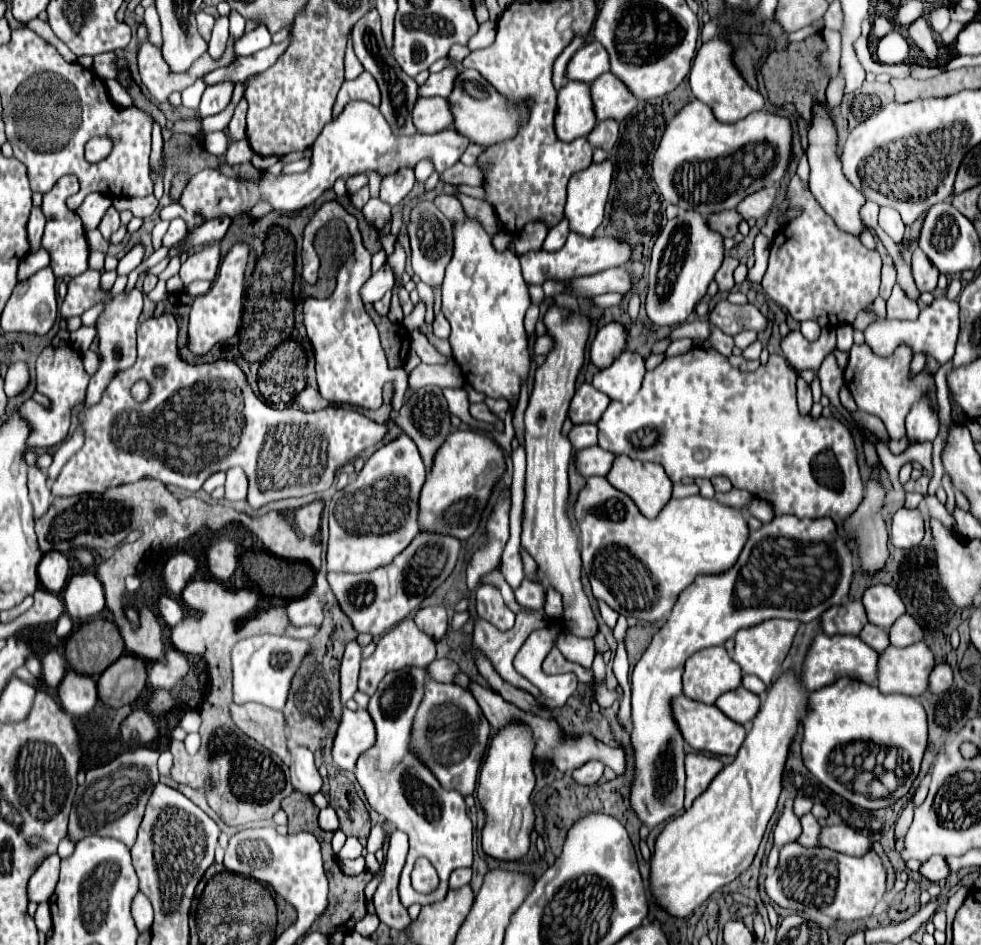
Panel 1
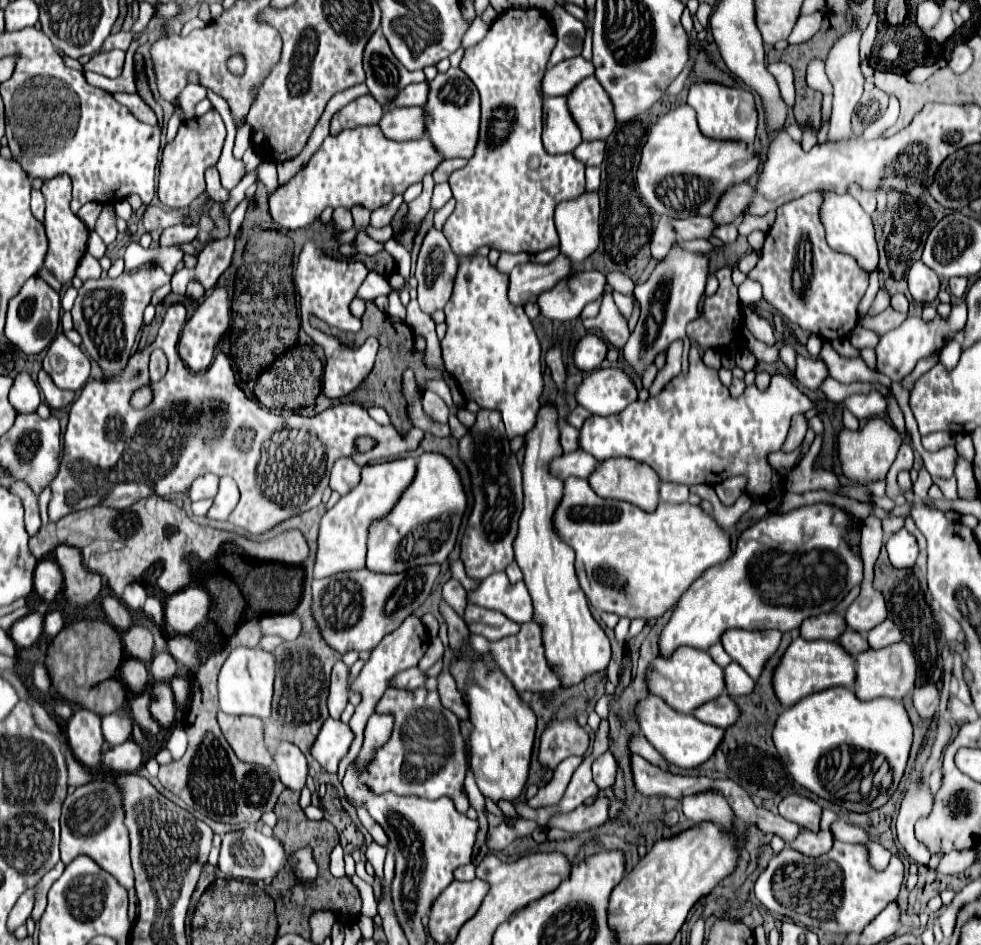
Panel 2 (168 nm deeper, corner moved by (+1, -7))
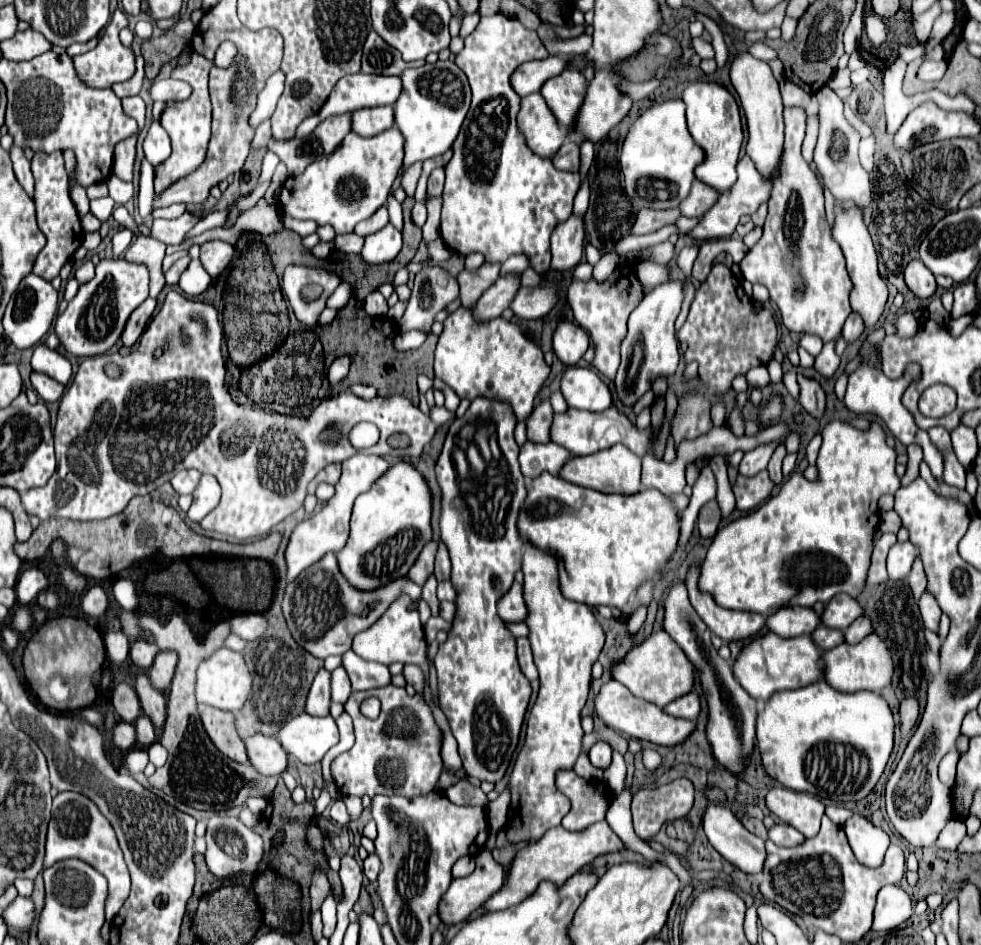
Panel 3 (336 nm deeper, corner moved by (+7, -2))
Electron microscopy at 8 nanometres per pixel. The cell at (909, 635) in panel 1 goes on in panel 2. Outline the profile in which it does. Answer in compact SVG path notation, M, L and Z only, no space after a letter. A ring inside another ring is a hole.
M884 620L884 622L880 622L878 626L874 626L874 628L868 632L866 640L868 640L868 646L876 650L876 648L884 648L884 646L890 646L892 642L902 640L902 634L900 634L900 630L894 626L892 620Z

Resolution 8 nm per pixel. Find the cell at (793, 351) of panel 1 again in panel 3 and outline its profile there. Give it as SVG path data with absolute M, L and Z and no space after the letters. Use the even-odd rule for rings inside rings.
M798 373L798 385L800 385L800 405L814 417L822 417L824 413L824 405L826 405L826 397L824 397L824 389L820 387L820 383L816 379L804 377L802 373Z

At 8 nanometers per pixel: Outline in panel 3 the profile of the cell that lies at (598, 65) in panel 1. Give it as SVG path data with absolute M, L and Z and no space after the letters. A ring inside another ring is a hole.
M550 55L546 59L540 61L528 61L524 65L520 65L514 75L512 75L512 85L514 91L520 97L526 97L530 93L538 93L542 89L542 85L550 79L556 77L558 73L562 73L568 67L568 59L564 57L556 57Z

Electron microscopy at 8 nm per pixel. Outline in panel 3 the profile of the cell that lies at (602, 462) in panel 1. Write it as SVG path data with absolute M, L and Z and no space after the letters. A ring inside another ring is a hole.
M526 441L520 447L520 467L522 473L530 479L540 477L544 471L548 473L560 473L560 469L566 465L566 459L570 459L572 453L566 453L560 445L554 443L532 443Z

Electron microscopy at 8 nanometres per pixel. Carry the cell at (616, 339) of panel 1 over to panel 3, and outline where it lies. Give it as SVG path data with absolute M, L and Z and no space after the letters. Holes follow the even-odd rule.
M560 321L558 329L554 331L552 347L564 365L576 365L584 357L588 345L590 337L580 325L574 325L570 321Z

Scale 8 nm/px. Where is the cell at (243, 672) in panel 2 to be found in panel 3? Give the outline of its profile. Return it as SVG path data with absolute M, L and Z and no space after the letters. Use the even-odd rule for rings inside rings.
M222 647L198 667L198 681L196 681L198 703L206 703L210 707L236 713L242 709L242 705L246 705L246 701L252 695L252 679L254 679L254 673L250 671L244 655Z

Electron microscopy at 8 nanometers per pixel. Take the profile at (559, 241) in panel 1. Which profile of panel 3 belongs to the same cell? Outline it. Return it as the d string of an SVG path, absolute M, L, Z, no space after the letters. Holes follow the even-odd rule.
M514 255L508 261L502 263L502 273L522 273L530 267L530 263L526 261L526 255Z

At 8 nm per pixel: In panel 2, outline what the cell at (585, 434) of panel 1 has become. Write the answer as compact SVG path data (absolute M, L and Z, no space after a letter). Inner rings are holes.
M566 422L560 424L560 446L562 446L564 452L572 452L574 448L578 448L576 436L578 436L578 430L576 430L576 428L572 428L572 426L566 424Z

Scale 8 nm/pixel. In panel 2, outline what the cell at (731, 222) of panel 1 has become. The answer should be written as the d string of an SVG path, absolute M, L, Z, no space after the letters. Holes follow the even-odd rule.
M692 216L684 220L670 220L676 236L680 240L694 240L694 238L710 238L716 224L708 216Z

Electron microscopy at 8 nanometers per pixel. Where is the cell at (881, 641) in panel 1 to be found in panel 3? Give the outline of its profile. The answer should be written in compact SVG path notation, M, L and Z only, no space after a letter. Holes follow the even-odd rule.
M820 625L820 627L812 633L812 639L814 639L814 643L820 647L820 651L828 651L828 649L834 649L836 645L842 643L842 631Z

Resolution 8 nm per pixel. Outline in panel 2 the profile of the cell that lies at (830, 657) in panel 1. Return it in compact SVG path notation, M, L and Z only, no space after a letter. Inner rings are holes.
M796 638L786 648L784 656L780 658L778 666L774 668L772 688L774 688L776 698L782 704L782 708L790 708L800 698L814 694L814 692L822 692L824 688L832 688L832 686L852 688L854 680L856 680L856 668L854 668L852 656L848 656L844 650L840 650L840 646L836 646L836 642L828 642L828 640L808 642L808 640Z

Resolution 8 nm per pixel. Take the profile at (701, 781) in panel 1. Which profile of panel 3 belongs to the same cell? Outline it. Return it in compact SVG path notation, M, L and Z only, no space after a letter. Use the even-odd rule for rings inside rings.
M706 805L702 815L700 815L700 823L704 827L704 833L708 837L708 841L712 843L712 847L724 857L728 859L732 865L736 865L738 869L742 869L744 873L760 873L764 859L766 859L766 851L764 851L764 841L758 839L756 835L752 835L748 829L744 829L744 825L736 819L736 815L722 805Z

